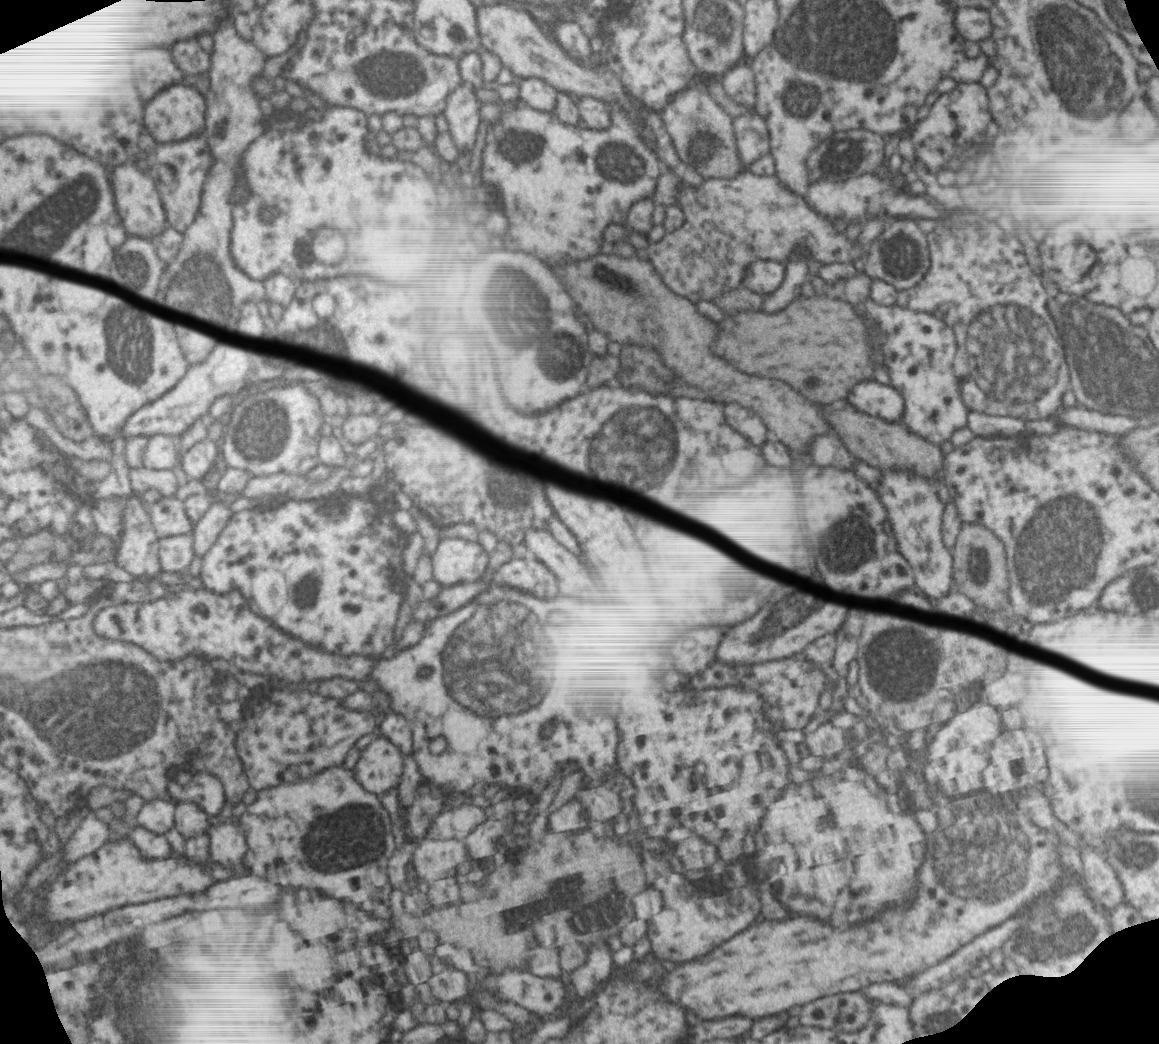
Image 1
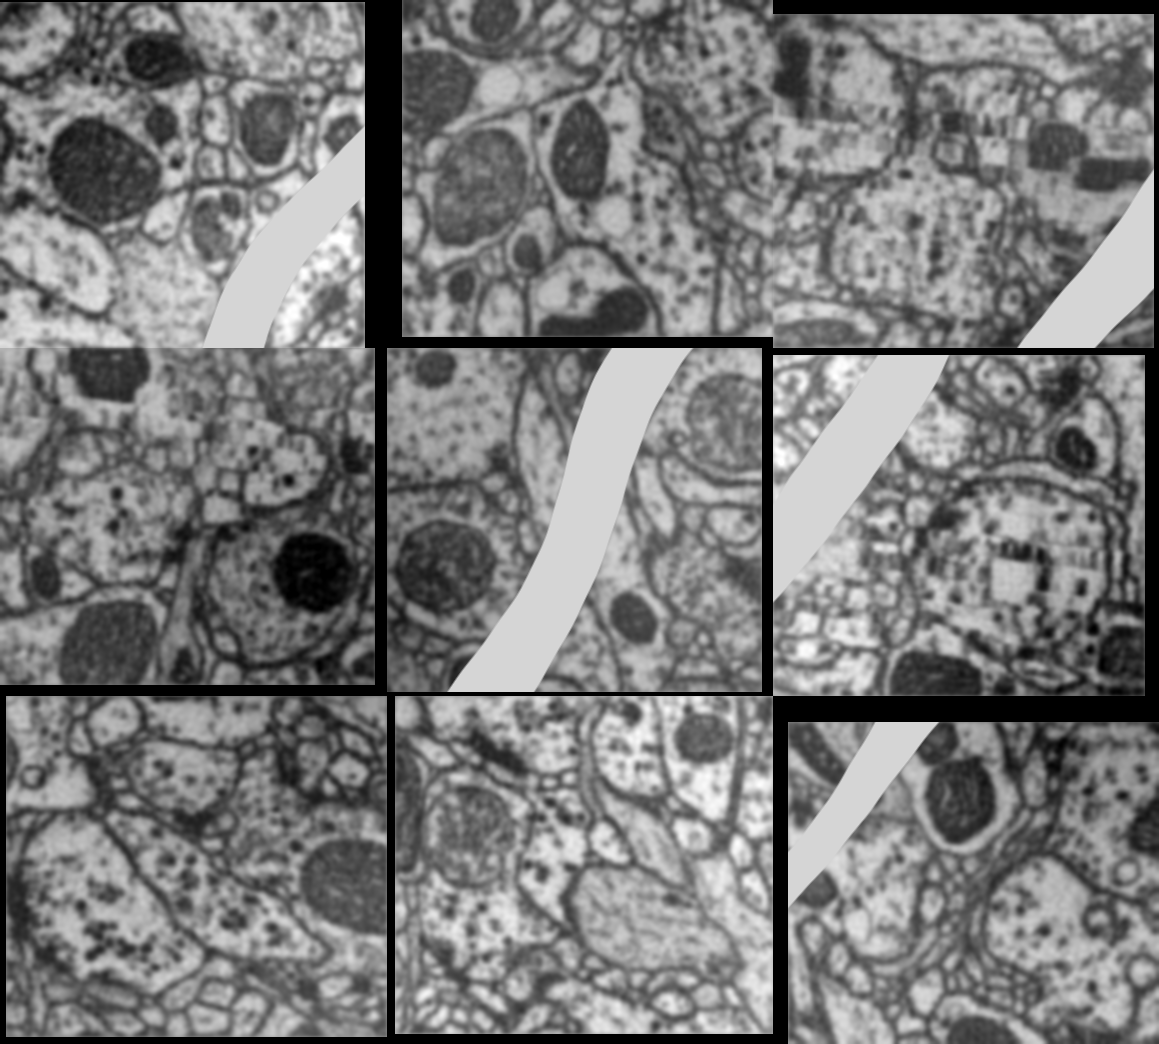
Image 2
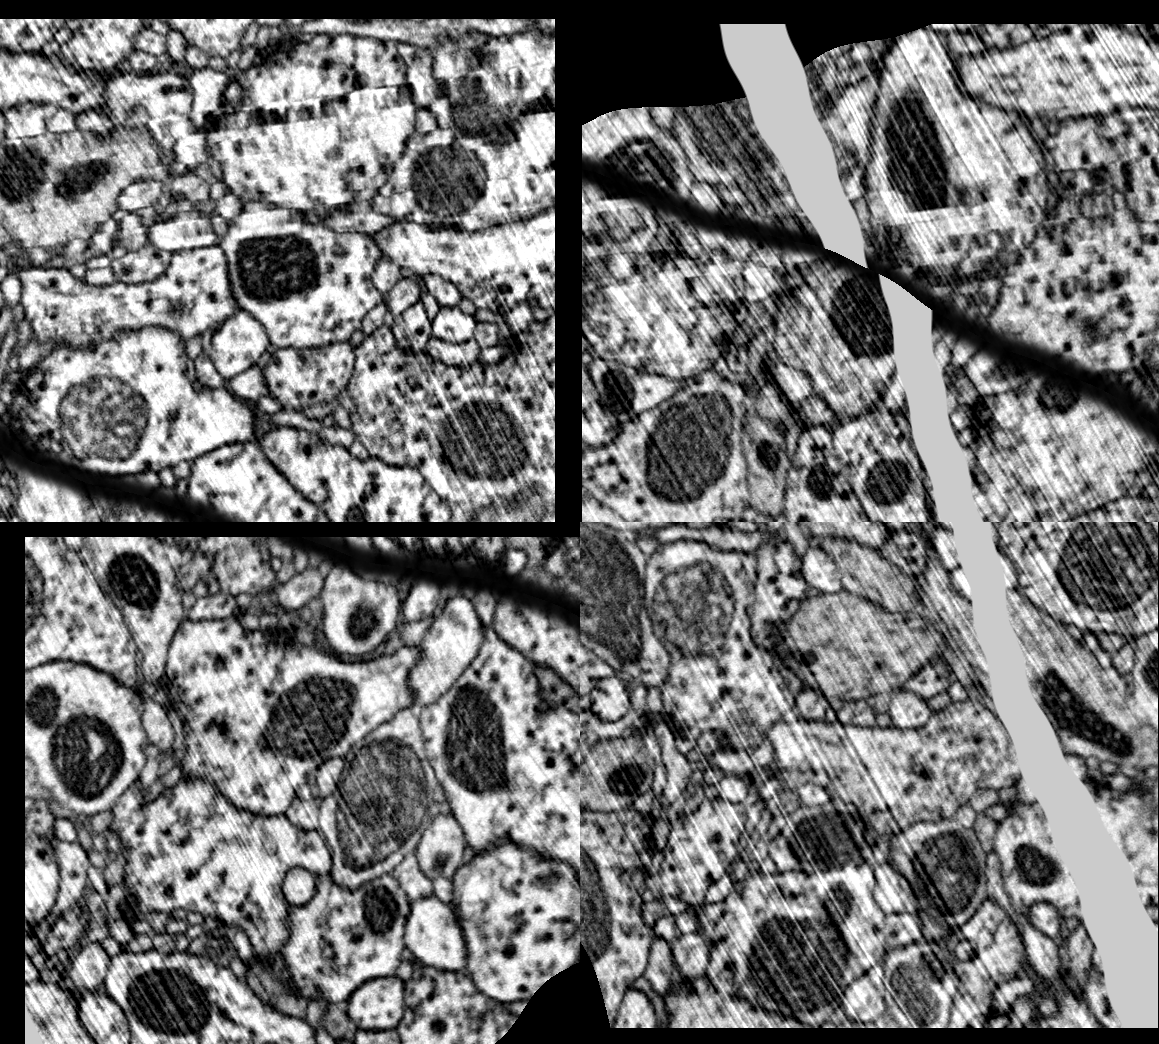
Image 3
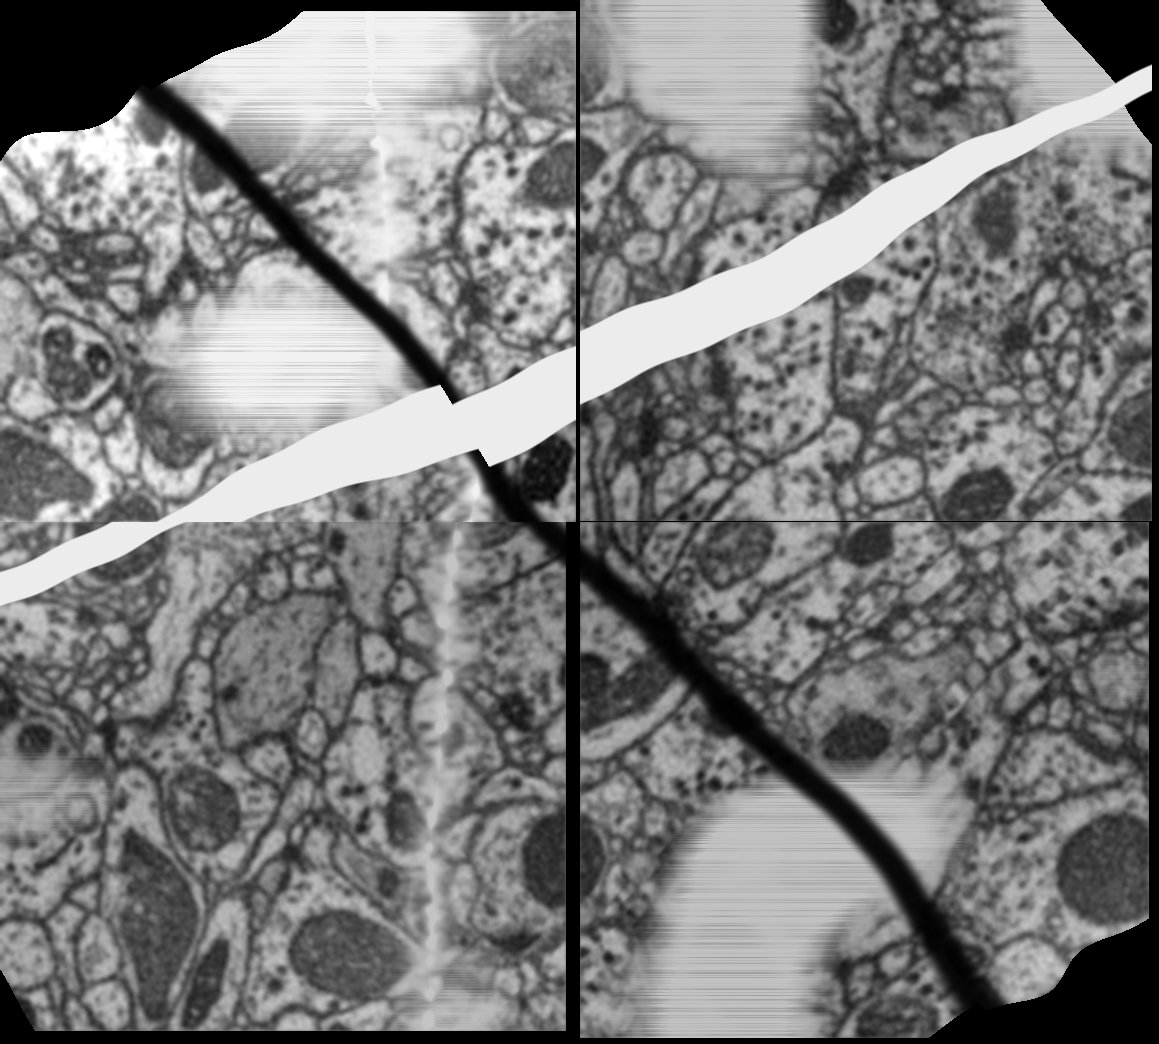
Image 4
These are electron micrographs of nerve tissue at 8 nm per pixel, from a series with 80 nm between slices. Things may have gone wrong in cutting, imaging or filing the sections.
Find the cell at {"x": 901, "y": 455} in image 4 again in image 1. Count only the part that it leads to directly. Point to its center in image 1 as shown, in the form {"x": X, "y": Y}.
{"x": 380, "y": 766}

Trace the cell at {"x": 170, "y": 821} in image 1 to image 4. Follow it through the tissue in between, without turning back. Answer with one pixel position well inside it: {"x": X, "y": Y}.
{"x": 1050, "y": 329}

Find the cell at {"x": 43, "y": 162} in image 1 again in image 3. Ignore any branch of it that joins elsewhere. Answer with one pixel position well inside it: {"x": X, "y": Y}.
{"x": 525, "y": 921}

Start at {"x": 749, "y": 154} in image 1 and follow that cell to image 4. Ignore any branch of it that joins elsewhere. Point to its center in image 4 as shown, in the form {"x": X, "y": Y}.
{"x": 123, "y": 450}

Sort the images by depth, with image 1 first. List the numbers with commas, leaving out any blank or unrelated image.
1, 2, 3, 4

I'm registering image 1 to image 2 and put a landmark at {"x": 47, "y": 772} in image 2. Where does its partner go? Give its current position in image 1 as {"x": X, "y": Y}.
{"x": 414, "y": 683}

